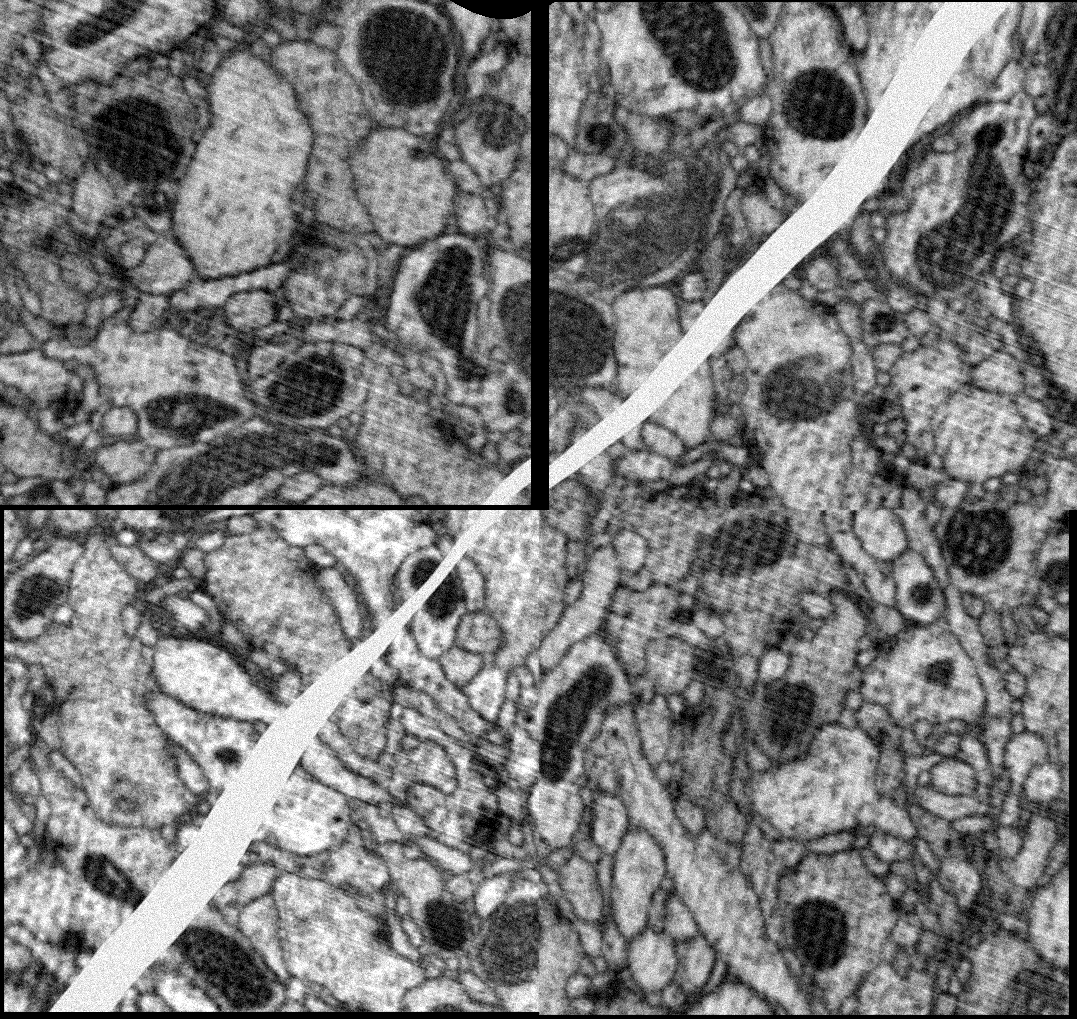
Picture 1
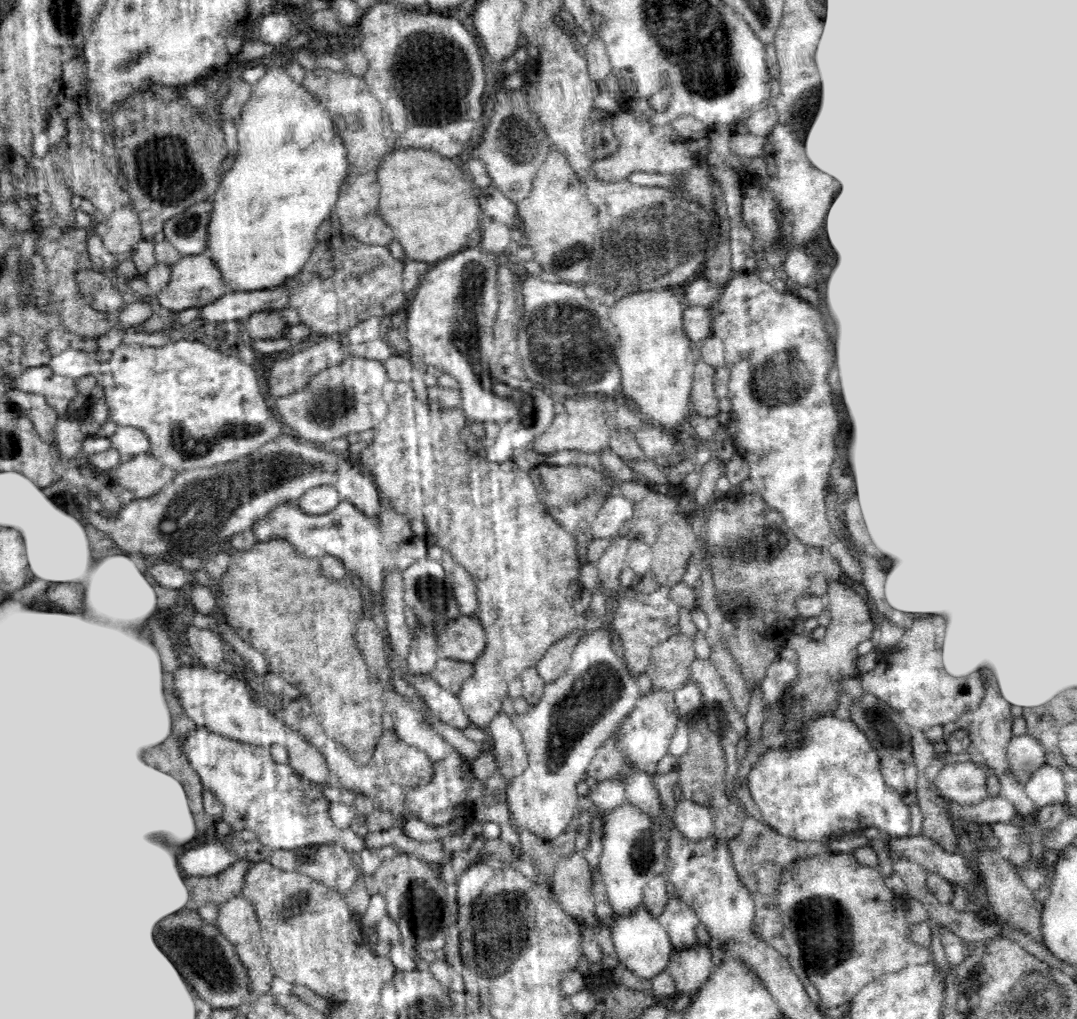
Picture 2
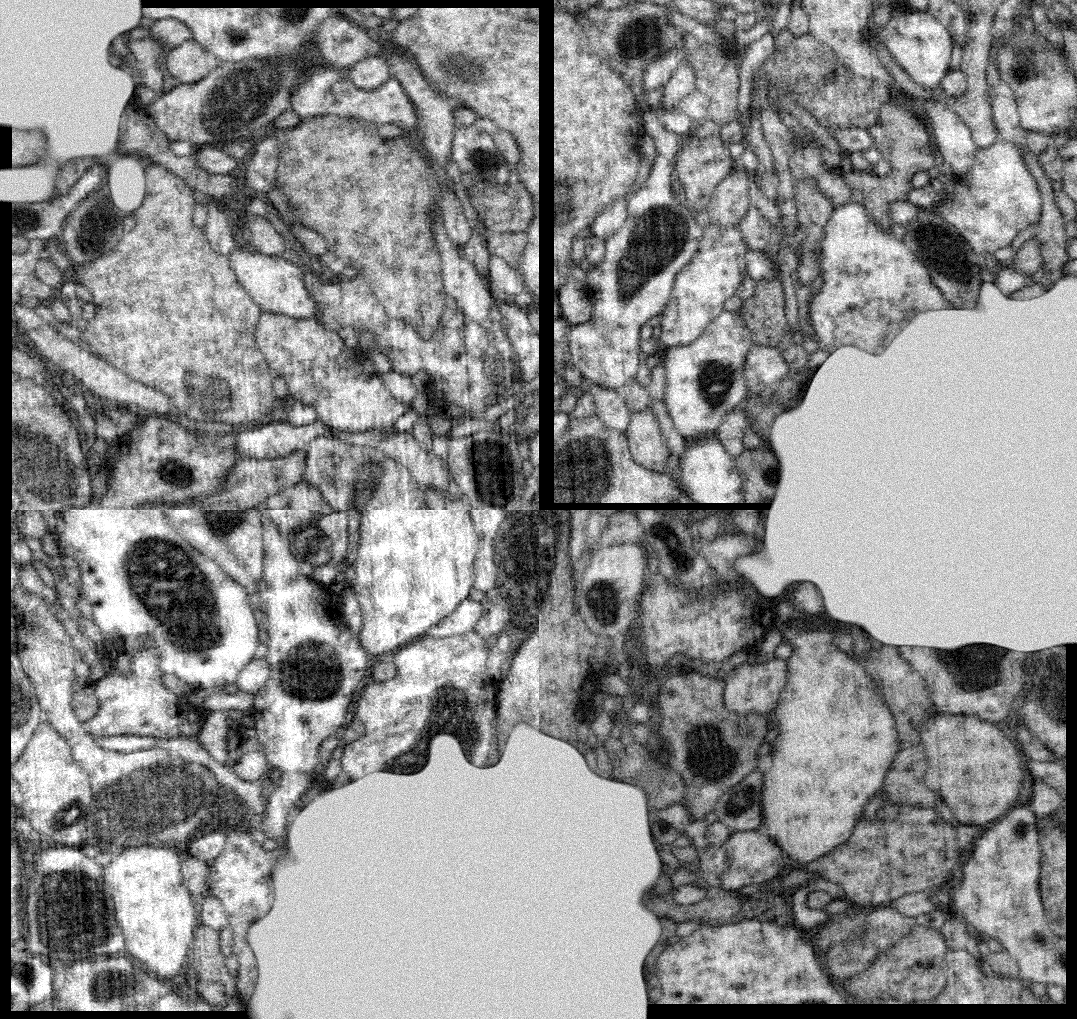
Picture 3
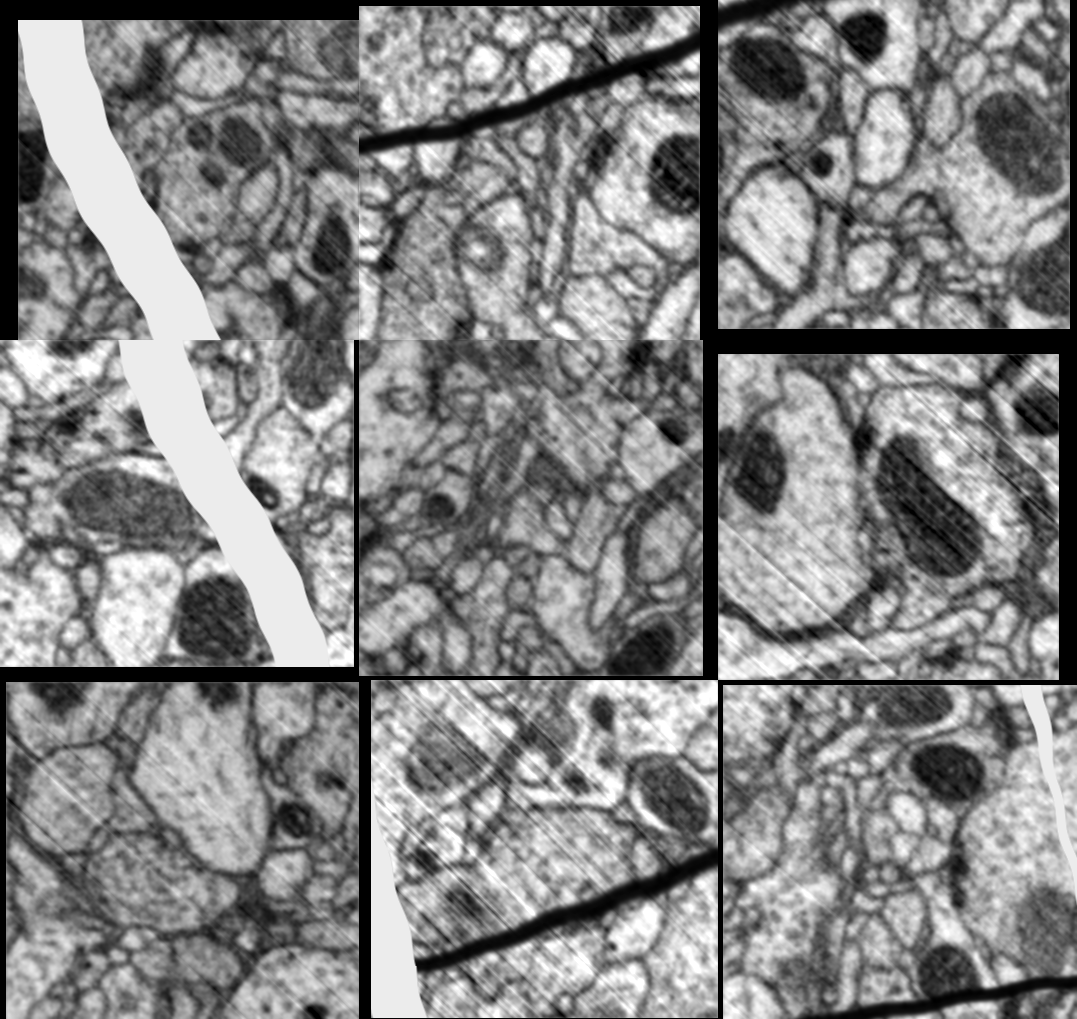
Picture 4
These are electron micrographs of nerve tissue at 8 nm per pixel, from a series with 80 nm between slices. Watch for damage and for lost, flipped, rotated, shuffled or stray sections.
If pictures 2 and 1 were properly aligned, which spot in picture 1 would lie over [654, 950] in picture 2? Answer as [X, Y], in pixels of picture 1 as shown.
[661, 960]

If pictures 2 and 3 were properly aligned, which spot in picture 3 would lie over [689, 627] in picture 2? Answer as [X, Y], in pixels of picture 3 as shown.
[746, 166]

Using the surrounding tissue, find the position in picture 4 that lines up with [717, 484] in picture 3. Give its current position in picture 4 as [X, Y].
[876, 159]

